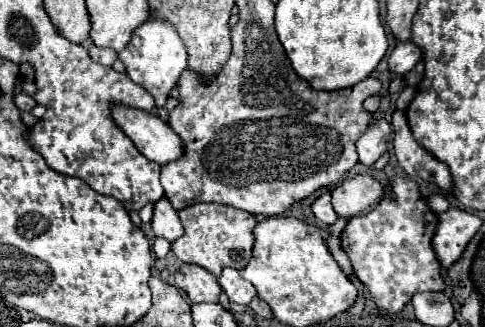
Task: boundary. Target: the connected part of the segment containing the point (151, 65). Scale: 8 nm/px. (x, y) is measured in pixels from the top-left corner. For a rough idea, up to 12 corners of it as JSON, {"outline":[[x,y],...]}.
{"outline":[[151,17],[119,53],[129,79],[163,107],[187,49]]}

